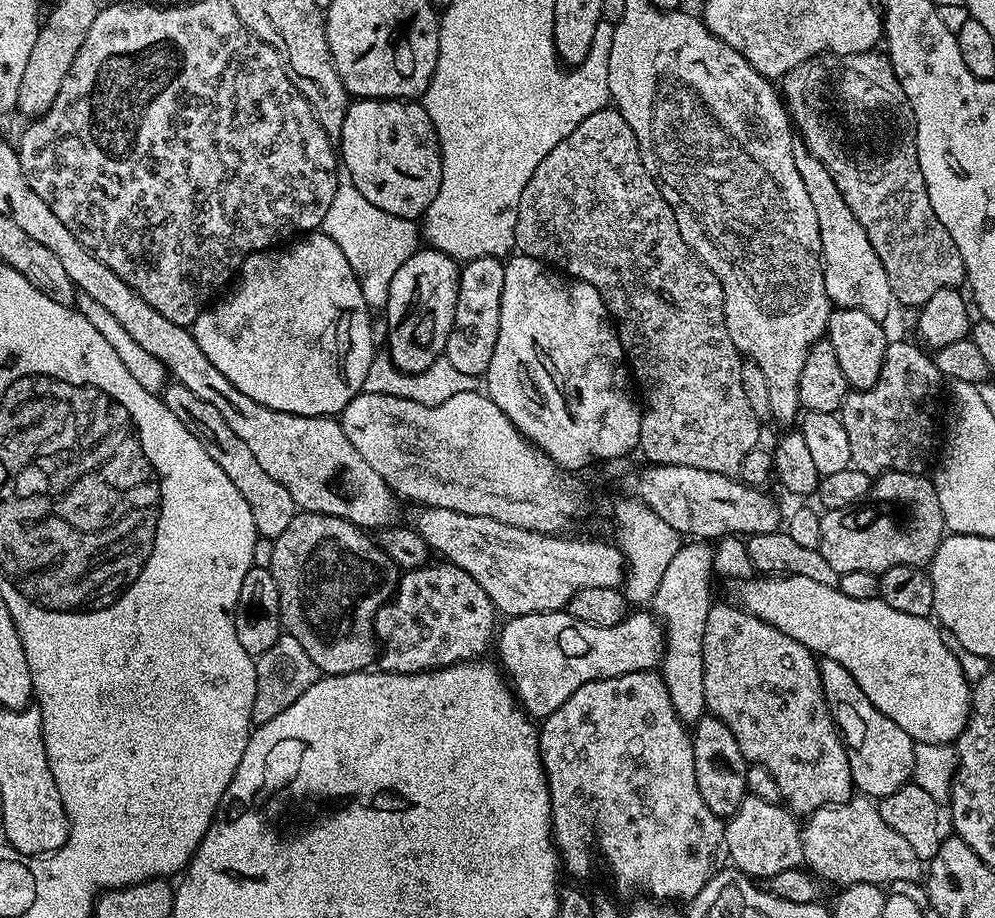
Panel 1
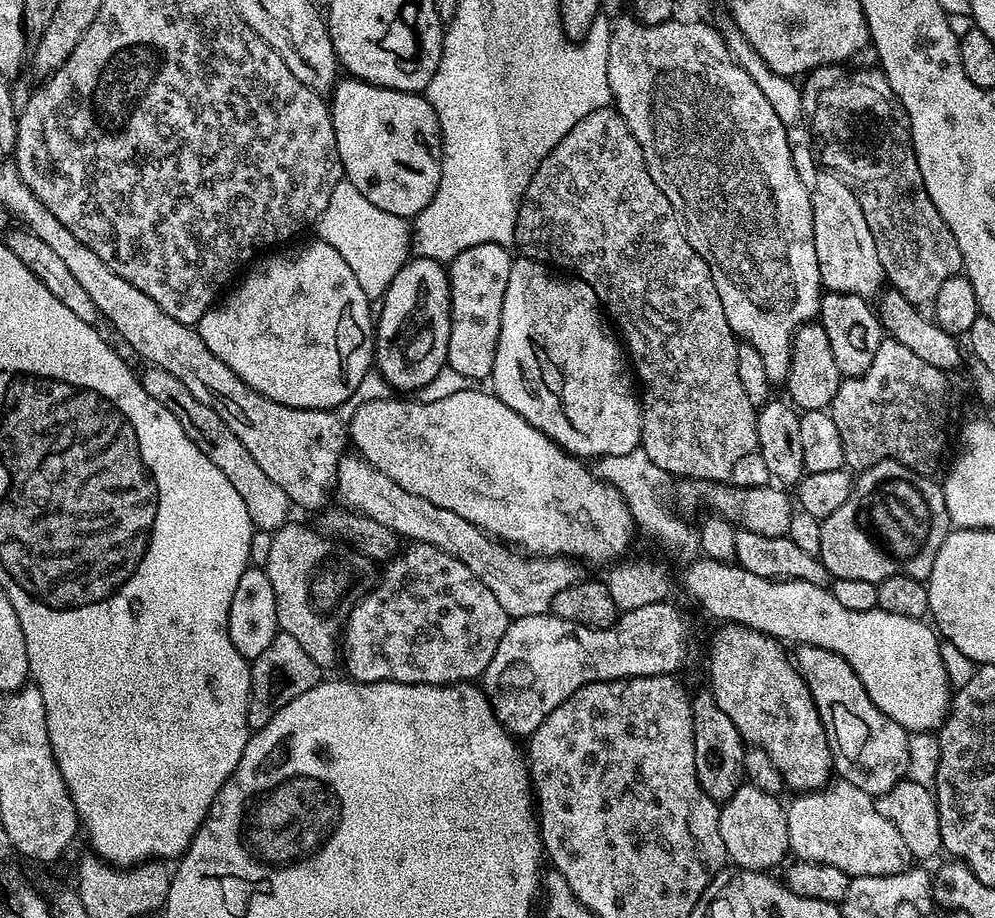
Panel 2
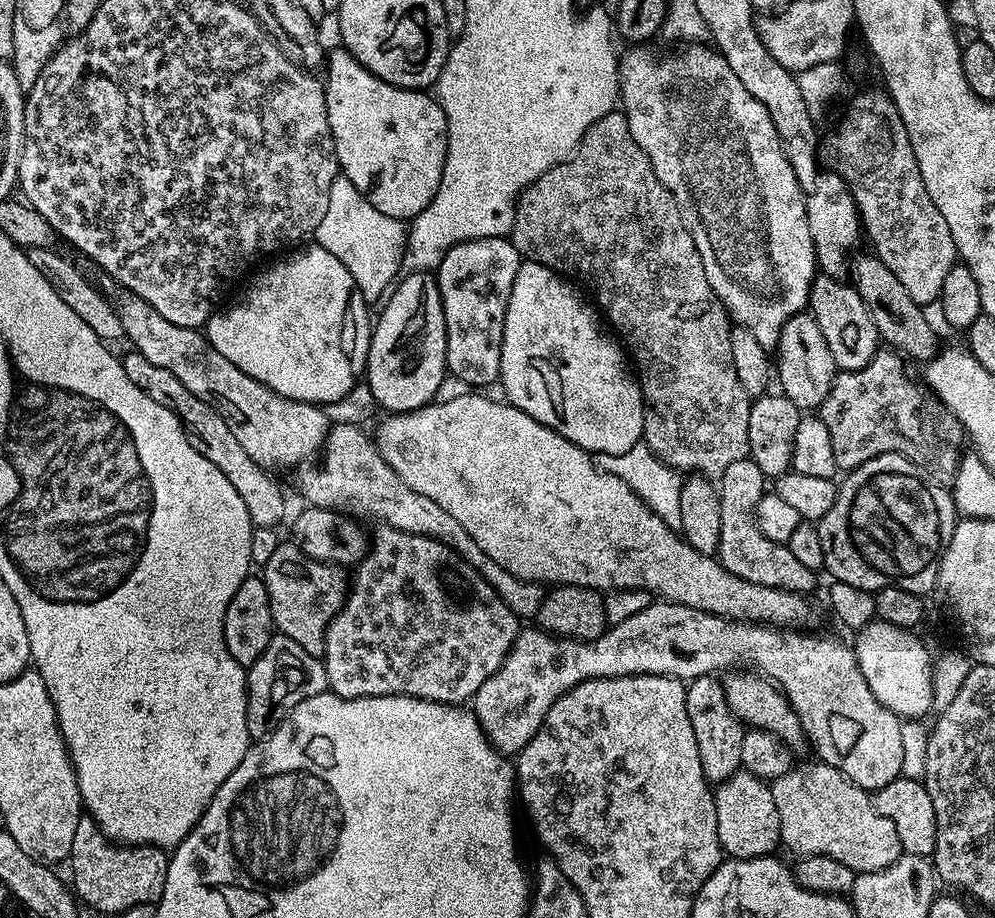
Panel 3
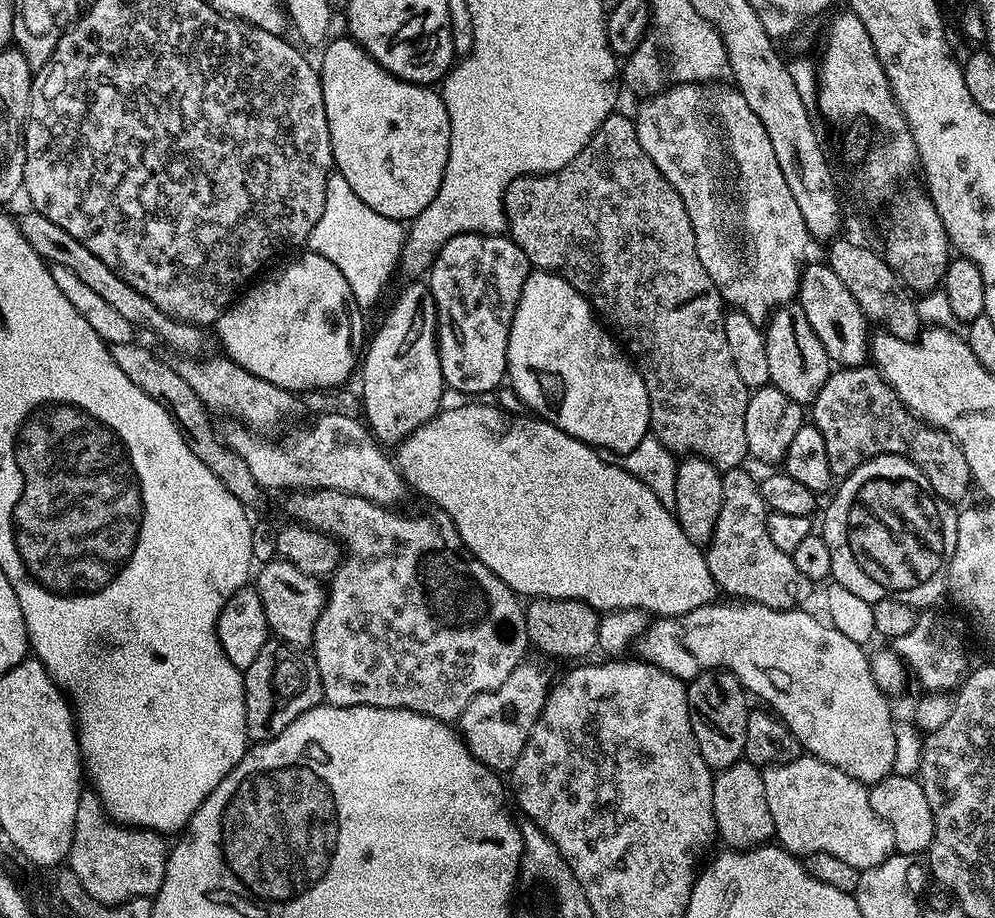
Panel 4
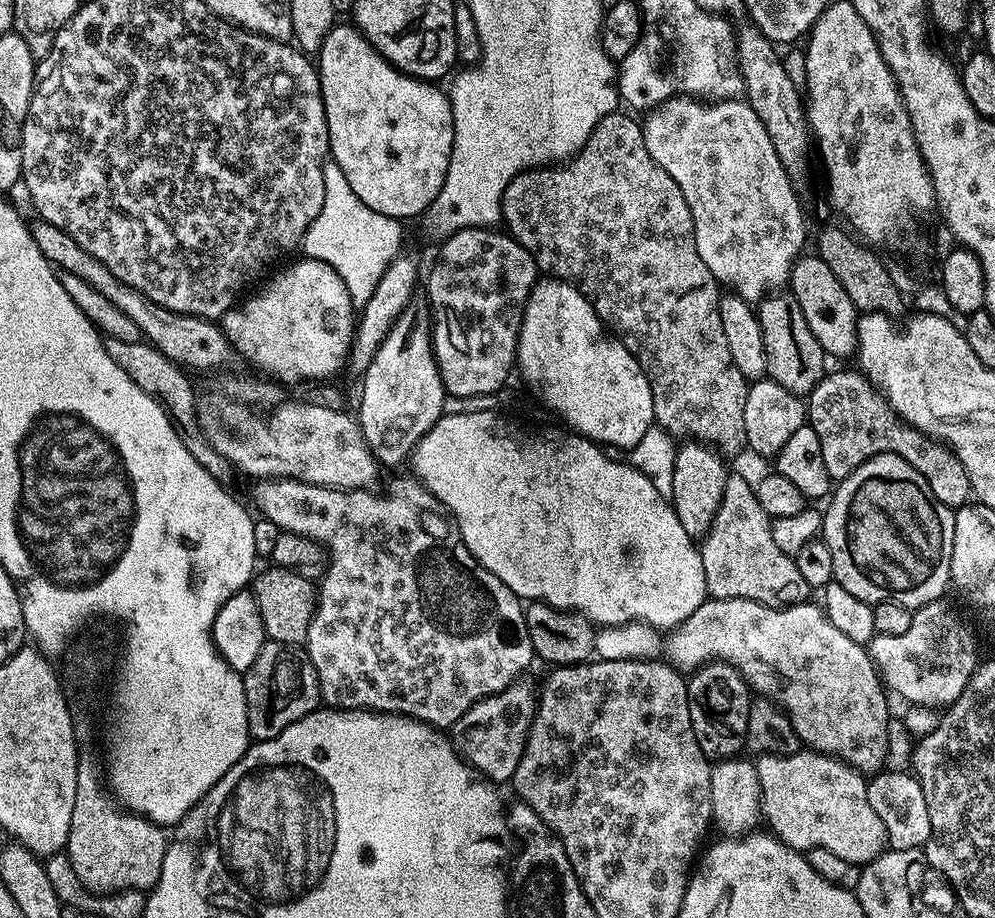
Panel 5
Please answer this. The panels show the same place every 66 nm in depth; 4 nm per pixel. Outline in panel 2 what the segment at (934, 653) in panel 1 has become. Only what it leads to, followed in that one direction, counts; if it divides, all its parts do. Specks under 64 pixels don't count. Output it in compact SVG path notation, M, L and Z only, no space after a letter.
M699 559L689 566L688 573L684 576L684 588L716 622L741 624L767 636L773 636L775 640L787 642L789 645L792 643L792 646L809 644L846 658L854 674L858 674L862 686L866 686L866 694L870 694L874 706L878 706L882 714L898 722L898 726L902 726L909 734L935 733L943 724L944 717L950 711L948 668L944 665L943 654L940 653L941 641L937 633L923 619L902 618L902 614L890 614L877 607L870 610L846 610L846 606L842 606L842 602L838 602L838 598L834 598L828 588L801 580L758 578L758 574L750 574L750 570L735 562Z

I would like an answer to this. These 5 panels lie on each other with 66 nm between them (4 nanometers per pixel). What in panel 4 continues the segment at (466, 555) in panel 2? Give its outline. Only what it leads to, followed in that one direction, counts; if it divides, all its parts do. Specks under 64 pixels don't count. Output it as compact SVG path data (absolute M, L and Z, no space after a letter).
M338 411L317 415L313 419L316 421L309 428L304 428L301 432L296 432L293 436L278 441L277 444L272 440L264 440L268 438L257 434L240 422L232 422L232 425L222 432L222 439L233 452L237 452L244 459L246 466L250 466L250 472L260 483L261 489L315 490L325 488L326 490L348 492L352 496L361 496L375 504L399 505L399 500L403 498L404 492L406 493L404 477L400 475L399 467L394 463L391 455L387 456L384 453L387 451L377 443L371 431L359 419L356 421L350 415Z

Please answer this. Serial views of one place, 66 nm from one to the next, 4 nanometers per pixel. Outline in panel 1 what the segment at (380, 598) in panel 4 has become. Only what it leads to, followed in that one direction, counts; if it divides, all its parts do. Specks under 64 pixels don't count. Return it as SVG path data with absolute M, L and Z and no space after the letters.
M428 562L423 567L405 571L396 585L396 594L376 613L374 631L382 645L378 664L385 672L431 672L451 664L471 660L477 655L480 643L498 628L498 613L491 598L458 566L449 562L434 564Z

